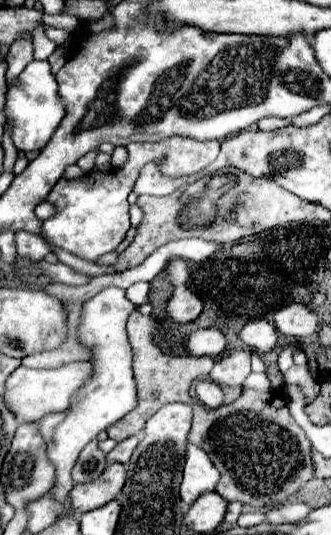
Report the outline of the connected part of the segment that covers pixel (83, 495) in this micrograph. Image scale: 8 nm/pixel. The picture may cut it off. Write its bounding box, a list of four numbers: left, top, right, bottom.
[70,463,126,513]

